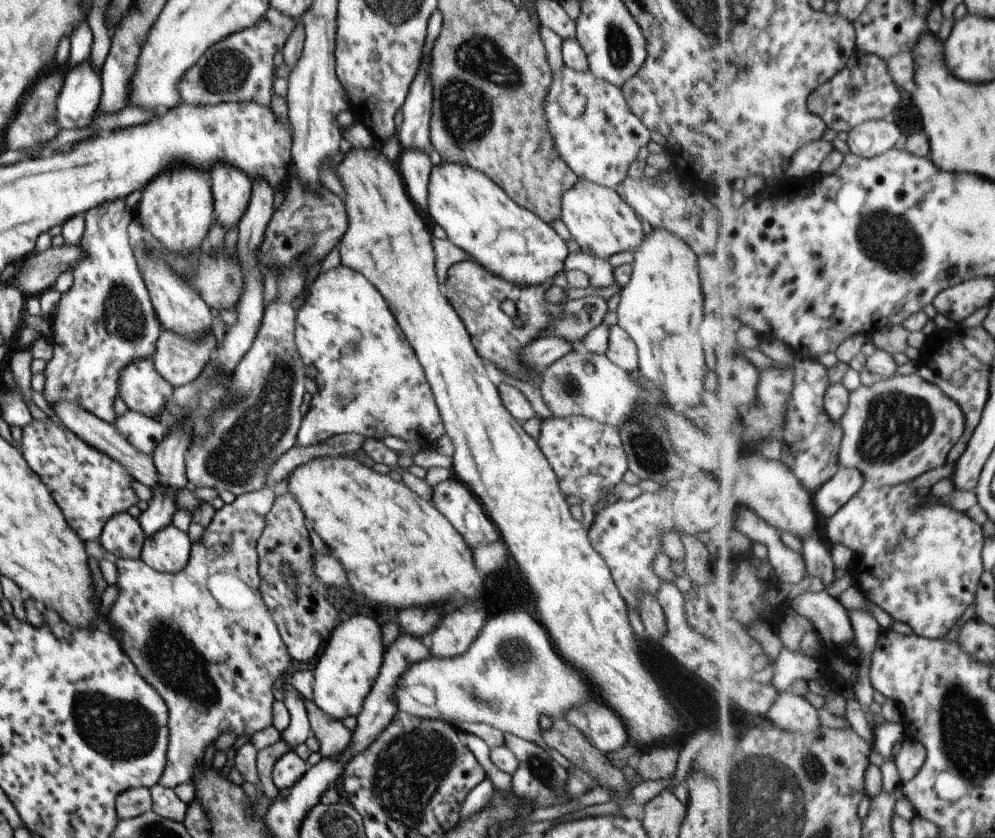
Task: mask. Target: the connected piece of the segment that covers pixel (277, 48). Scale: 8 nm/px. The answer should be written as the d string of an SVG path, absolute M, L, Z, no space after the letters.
M270 7L252 28L246 28L215 42L193 64L180 82L180 94L184 103L194 106L218 106L227 102L255 102L271 108L272 84L276 79L274 56L283 50L297 18L286 16Z

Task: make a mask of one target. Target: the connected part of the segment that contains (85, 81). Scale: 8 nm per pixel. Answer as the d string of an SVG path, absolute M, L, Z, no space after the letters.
M88 56L84 64L71 68L56 98L54 120L60 128L76 130L88 127L98 115L102 96L102 68L96 70Z

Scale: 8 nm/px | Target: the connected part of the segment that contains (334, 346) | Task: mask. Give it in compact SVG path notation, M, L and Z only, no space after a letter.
M342 264L319 274L308 286L304 304L295 312L296 348L304 364L306 376L318 385L296 434L297 446L314 446L334 436L356 432L378 439L396 436L405 441L416 442L423 449L432 449L432 446L446 435L442 416L420 360L388 308L387 300L384 300L382 294L362 274L348 267L344 268Z

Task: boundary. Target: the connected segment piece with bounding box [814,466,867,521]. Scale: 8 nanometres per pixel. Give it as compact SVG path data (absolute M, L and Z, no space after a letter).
M840 467L838 474L815 494L815 504L823 521L838 514L848 502L867 488L866 478L858 468Z

